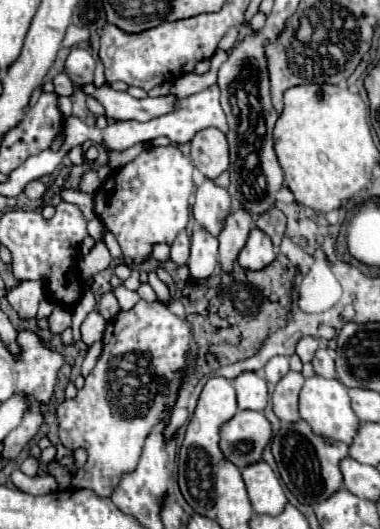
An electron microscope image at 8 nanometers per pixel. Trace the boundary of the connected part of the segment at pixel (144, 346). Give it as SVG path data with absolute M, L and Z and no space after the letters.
M140 300L134 308L118 312L108 322L102 342L102 356L96 368L86 378L84 388L78 390L78 396L74 400L64 400L58 406L58 422L60 440L66 448L76 450L84 444L88 450L88 462L74 474L72 488L90 488L100 496L110 496L116 488L116 482L120 482L120 474L124 474L124 470L136 468L148 430L152 430L152 426L160 418L164 418L166 410L174 406L182 384L182 376L178 370L186 366L192 334L188 320L180 320L178 316L174 316L164 304Z

